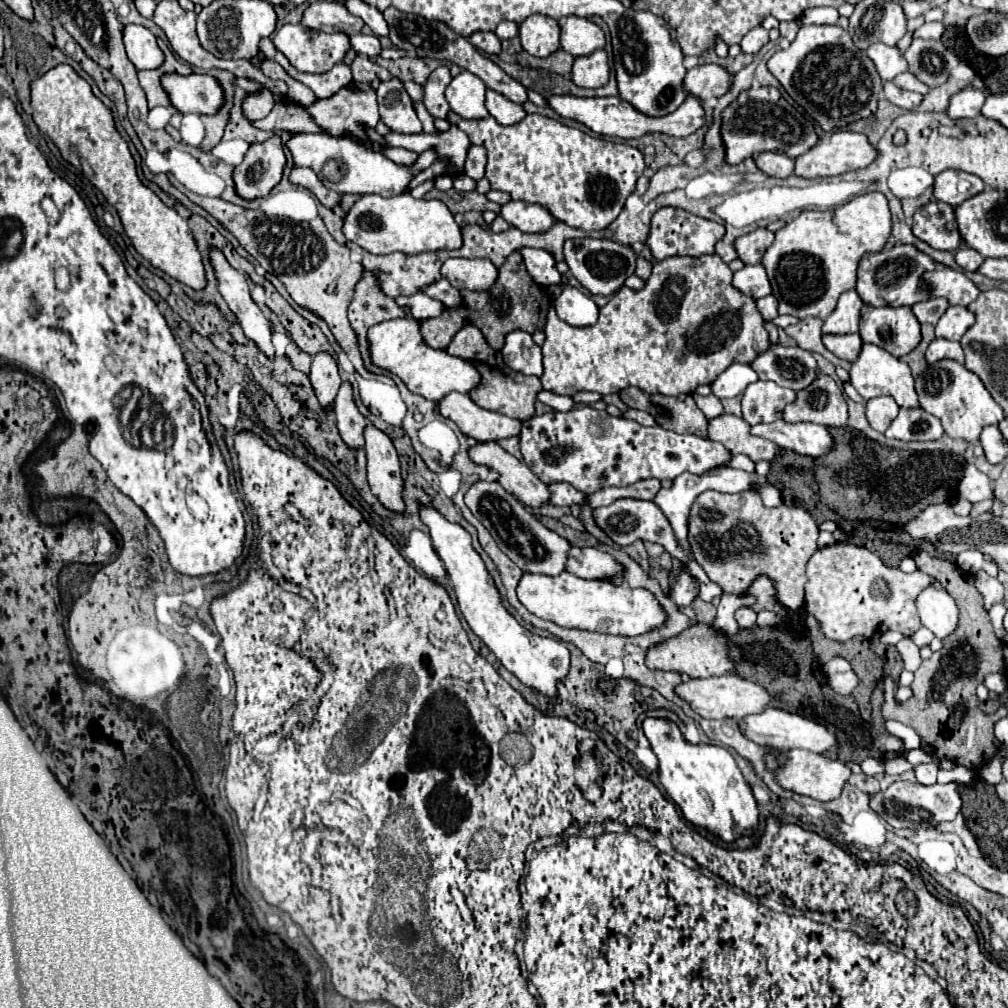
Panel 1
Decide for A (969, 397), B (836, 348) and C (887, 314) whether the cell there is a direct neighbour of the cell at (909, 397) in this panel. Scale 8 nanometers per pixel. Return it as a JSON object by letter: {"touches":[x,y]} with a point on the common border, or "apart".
{"A":{"touches":[916,393]},"B":{"touches":[857,354]},"C":{"touches":[882,348]}}

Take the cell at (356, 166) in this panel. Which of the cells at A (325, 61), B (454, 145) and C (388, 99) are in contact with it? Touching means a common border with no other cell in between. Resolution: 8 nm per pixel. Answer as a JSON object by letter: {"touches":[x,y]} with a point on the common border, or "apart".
{"A":"apart","B":{"touches":[429,149]},"C":"apart"}

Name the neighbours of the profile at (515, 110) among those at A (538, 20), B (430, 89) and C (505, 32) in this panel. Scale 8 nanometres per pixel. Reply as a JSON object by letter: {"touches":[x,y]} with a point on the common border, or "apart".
{"A":"apart","B":"apart","C":"apart"}

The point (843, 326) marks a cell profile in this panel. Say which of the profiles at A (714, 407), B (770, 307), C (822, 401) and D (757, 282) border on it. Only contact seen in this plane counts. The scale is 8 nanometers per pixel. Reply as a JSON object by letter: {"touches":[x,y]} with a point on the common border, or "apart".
{"A":"apart","B":"apart","C":"apart","D":"apart"}

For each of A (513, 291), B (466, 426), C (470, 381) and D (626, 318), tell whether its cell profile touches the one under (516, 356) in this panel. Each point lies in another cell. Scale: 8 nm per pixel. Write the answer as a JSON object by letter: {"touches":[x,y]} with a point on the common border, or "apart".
{"A":{"touches":[513,331]},"B":"apart","C":"apart","D":{"touches":[542,362]}}

